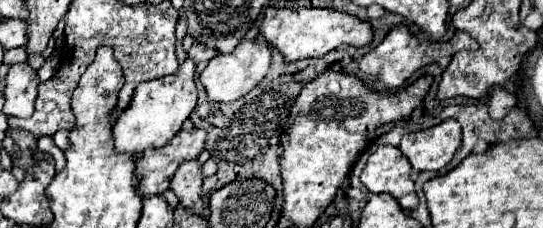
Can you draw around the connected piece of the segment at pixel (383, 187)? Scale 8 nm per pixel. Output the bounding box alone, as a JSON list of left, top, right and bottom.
[360,145,418,211]

